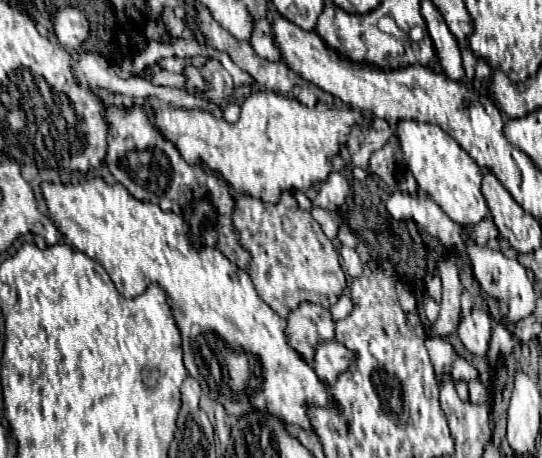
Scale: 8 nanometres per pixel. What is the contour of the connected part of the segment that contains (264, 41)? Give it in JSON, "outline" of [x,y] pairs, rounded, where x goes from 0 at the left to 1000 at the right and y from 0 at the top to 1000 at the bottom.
{"outline":[[[487,39],[480,48],[472,48],[472,66],[461,83],[465,105],[494,131],[520,131],[520,109],[517,100],[506,92],[506,70],[502,70],[502,48],[498,39]]]}

